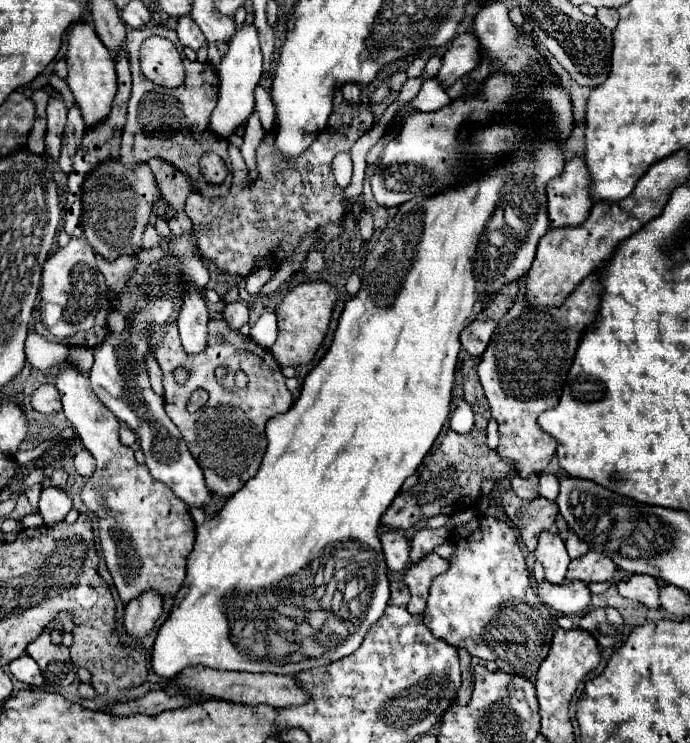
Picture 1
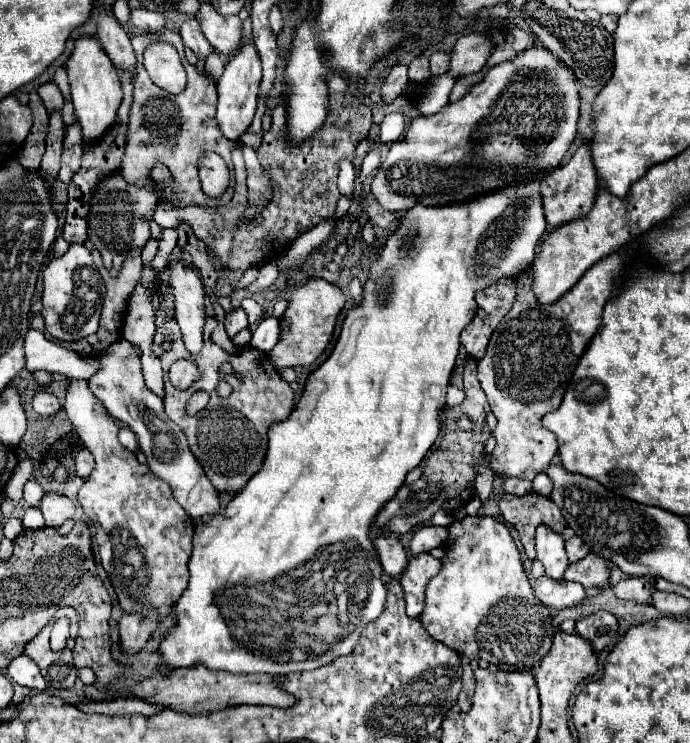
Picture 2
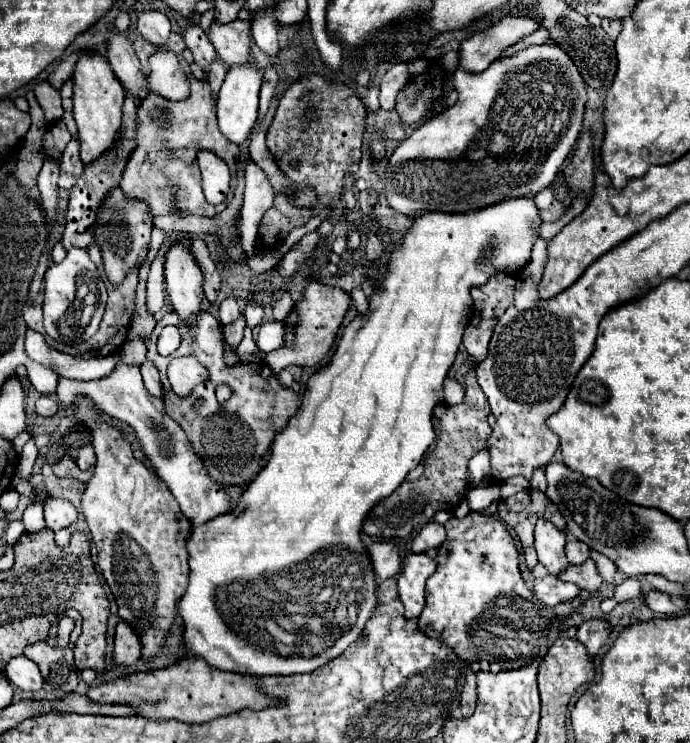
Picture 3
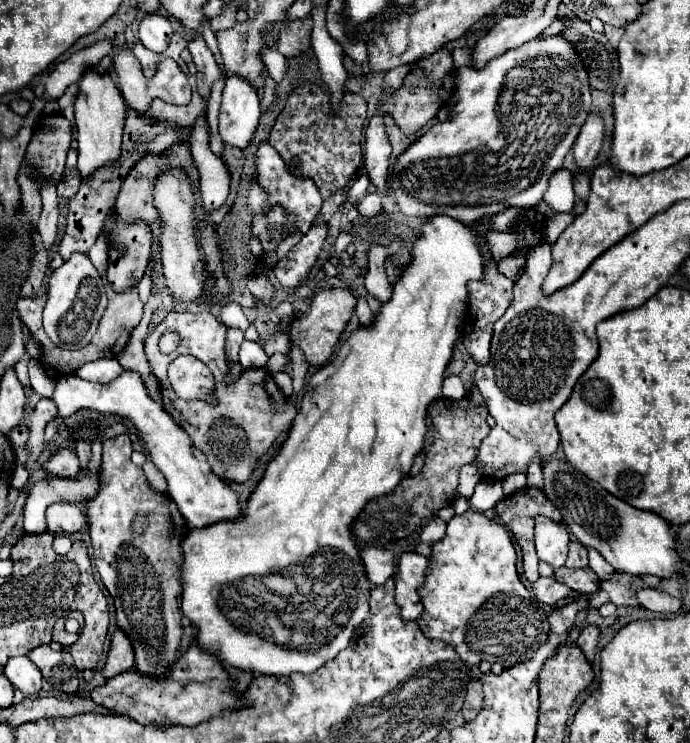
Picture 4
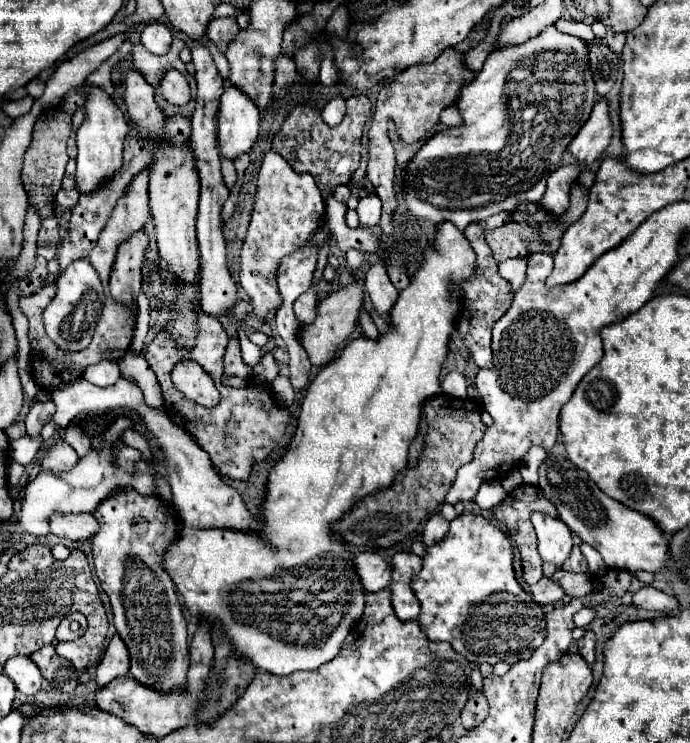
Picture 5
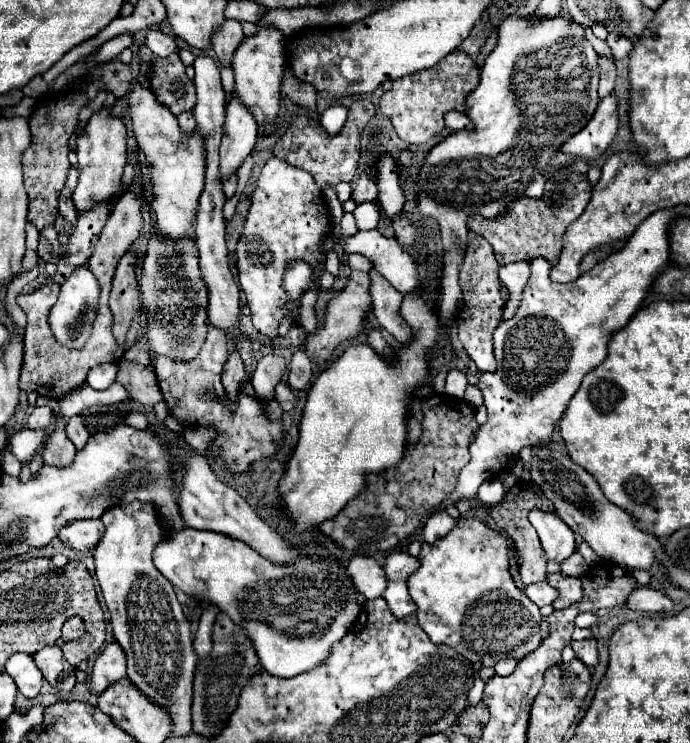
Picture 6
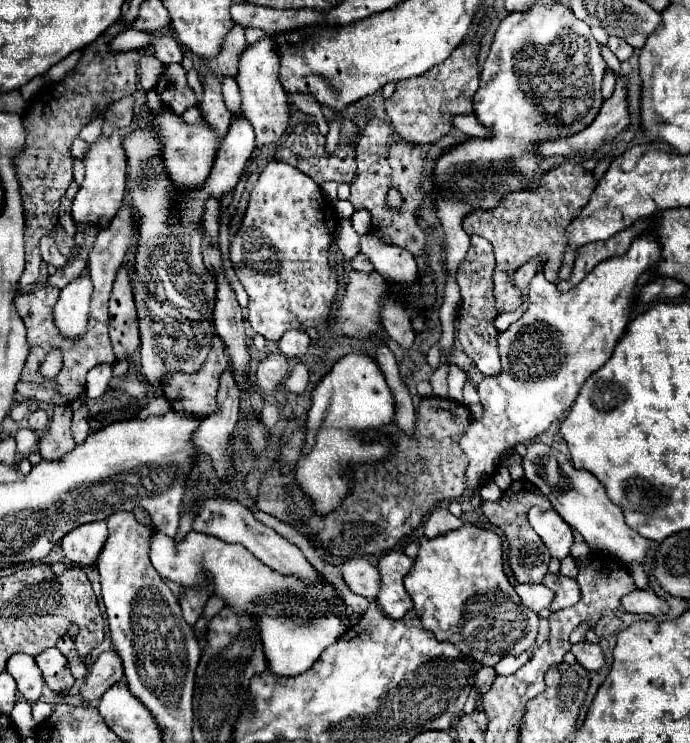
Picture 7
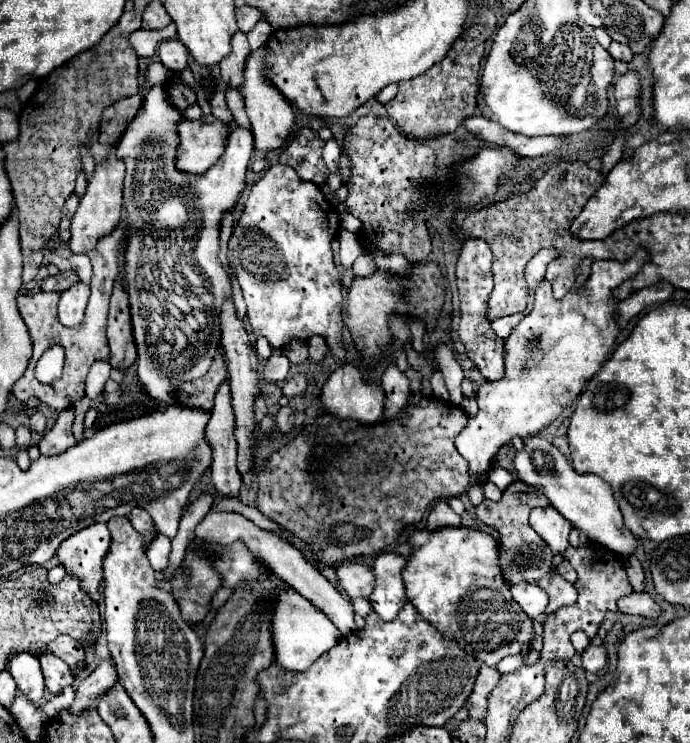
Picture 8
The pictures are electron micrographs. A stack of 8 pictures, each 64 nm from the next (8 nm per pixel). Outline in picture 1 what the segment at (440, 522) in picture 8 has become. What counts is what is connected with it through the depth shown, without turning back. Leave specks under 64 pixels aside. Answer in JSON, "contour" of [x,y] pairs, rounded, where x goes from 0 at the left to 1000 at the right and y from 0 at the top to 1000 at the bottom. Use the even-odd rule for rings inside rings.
{"contour":[[[612,711],[612,713],[606,713],[606,719],[597,724],[597,732],[594,732],[594,759],[609,756],[617,746],[623,746],[629,740],[629,735],[646,729],[649,721],[652,719],[646,711],[632,711],[632,713]]]}

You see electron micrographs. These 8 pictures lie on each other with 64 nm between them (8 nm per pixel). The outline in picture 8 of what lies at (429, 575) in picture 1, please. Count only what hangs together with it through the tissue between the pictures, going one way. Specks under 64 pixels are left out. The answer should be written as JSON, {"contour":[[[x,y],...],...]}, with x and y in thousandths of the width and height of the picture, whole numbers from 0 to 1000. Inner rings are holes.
{"contour":[[[557,743],[542,756],[545,789],[536,802],[539,818],[551,826],[551,832],[571,834],[586,813],[591,810],[588,794],[583,786],[583,767],[588,762],[588,751],[574,743]]]}

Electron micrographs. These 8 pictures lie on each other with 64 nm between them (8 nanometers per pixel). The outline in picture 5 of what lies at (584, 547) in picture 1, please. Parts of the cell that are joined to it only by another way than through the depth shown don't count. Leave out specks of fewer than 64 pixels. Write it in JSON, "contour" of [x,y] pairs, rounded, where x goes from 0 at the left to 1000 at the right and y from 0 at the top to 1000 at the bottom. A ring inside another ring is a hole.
{"contour":[[[832,735],[829,738],[829,746],[826,751],[814,759],[817,767],[826,767],[826,770],[852,770],[852,759],[849,759],[849,751],[846,746],[841,743],[841,735]]]}

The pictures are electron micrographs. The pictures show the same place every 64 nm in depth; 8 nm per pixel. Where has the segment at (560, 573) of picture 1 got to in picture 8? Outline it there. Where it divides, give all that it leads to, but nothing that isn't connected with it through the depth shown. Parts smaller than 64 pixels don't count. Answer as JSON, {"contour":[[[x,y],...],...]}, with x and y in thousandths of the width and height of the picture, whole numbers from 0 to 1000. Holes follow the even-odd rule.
{"contour":[[[774,684],[768,689],[768,708],[783,719],[783,724],[797,735],[803,746],[817,746],[823,732],[823,719],[829,708],[817,694],[806,689],[806,684]]]}

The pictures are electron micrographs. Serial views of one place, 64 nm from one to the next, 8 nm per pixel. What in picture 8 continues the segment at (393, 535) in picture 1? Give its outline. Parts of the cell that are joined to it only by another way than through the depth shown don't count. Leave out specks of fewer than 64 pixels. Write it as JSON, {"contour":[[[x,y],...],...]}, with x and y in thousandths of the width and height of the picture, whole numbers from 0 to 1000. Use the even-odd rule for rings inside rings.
{"contour":[[[496,756],[487,764],[487,770],[490,770],[493,786],[504,797],[504,802],[533,805],[539,799],[545,778],[542,778],[542,770],[536,762],[528,762],[519,756]]]}

